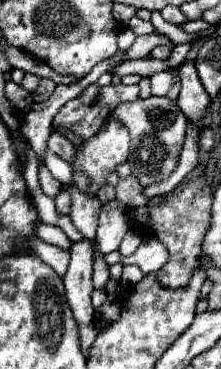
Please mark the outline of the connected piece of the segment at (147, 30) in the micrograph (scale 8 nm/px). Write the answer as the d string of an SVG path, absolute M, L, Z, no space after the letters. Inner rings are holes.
M133 16L133 18L129 20L129 28L131 28L137 36L141 36L141 34L155 34L155 32L157 32L151 22L145 22L145 20L137 18L137 16Z

